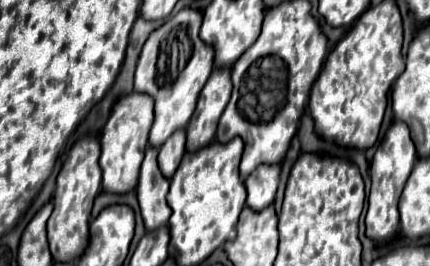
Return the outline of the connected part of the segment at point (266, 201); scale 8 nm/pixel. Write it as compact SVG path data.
M273 164L273 166L257 166L257 170L249 174L249 178L245 180L249 208L263 210L265 206L273 204L275 192L279 186L279 172L281 172L281 166Z

